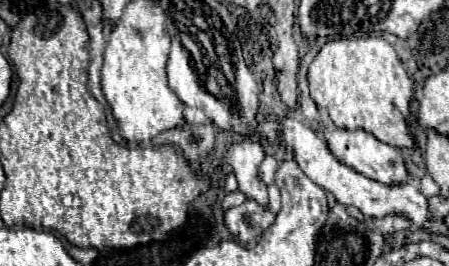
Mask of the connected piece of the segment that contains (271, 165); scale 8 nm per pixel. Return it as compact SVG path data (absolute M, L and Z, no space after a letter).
M267 155L267 157L263 159L263 163L261 163L261 169L259 169L261 179L263 179L267 185L269 185L269 183L273 183L275 171L277 171L277 161L275 161L271 155Z

